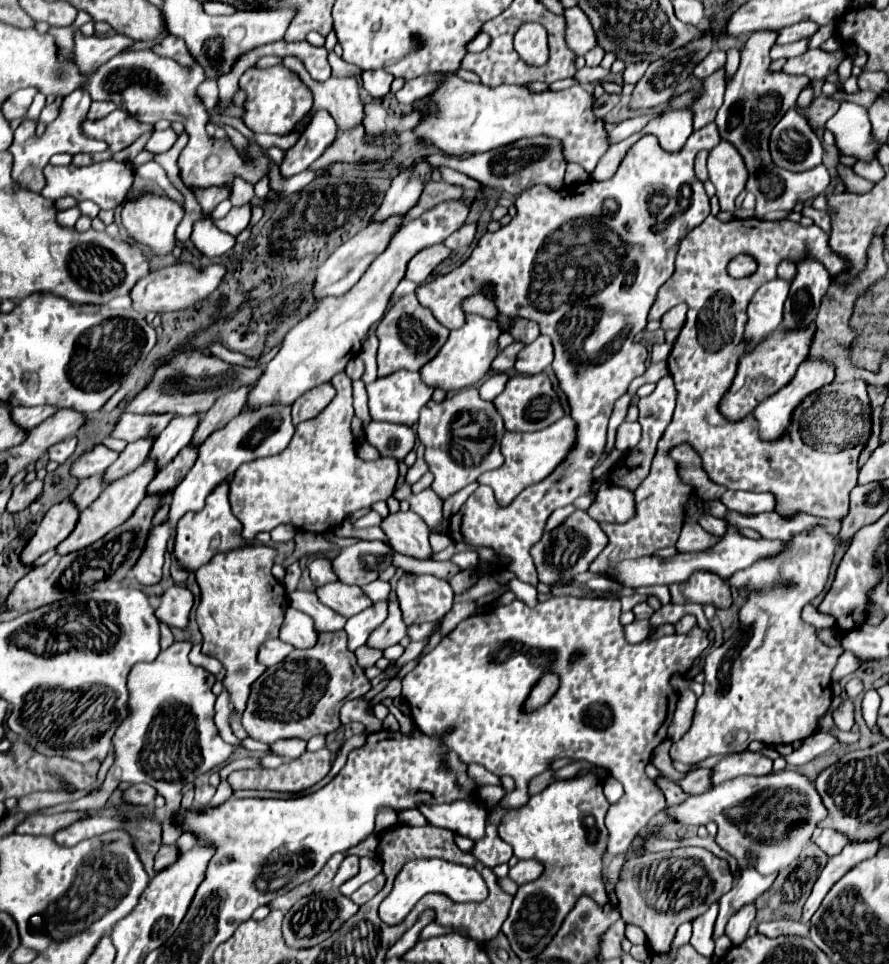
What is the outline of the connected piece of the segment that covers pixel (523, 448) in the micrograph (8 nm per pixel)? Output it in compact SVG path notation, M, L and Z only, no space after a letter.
M570 414L560 418L560 422L554 422L548 426L548 430L538 430L532 434L504 434L502 438L502 454L504 454L504 466L492 472L484 472L478 482L488 484L500 506L508 506L524 488L544 480L566 456L568 450L576 446L576 422Z

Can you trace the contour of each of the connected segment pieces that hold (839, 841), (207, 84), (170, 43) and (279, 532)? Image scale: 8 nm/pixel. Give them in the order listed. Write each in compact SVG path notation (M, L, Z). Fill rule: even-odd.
M824 828L820 830L820 834L814 838L814 842L820 846L820 850L824 850L828 856L836 856L836 852L840 852L846 842L848 842L848 836L838 832L838 830L830 830L830 828Z
M207 79L200 84L197 88L197 95L207 110L213 109L219 100L217 95L217 85L214 83L214 80Z
M170 34L168 38L164 38L164 40L162 40L158 46L154 46L152 50L158 55L174 58L174 60L176 60L178 64L182 64L182 66L192 66L192 64L194 64L194 58L192 58L192 54L188 52L184 40L176 38L176 36L172 36L172 34Z
M282 524L282 526L274 528L270 534L272 534L274 542L288 542L296 536L296 528L292 524Z

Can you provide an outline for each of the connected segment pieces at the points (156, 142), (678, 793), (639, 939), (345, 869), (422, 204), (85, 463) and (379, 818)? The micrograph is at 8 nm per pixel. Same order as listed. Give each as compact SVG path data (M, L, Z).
M172 128L162 130L162 132L154 132L154 134L152 134L152 138L146 142L144 150L152 152L152 154L160 154L160 152L170 150L170 146L174 144L174 140L176 140L176 134L174 134L174 130L172 130Z
M662 776L662 778L658 778L658 780L656 780L656 784L658 784L658 786L660 786L660 790L664 792L668 806L674 806L674 804L678 804L680 800L684 800L684 798L688 796L688 794L684 794L684 792L680 790L680 786L676 786L674 782L668 782L664 776Z
M627 924L625 936L632 945L646 944L646 936L638 926Z
M348 856L348 858L344 858L344 862L340 864L340 870L336 872L336 876L334 876L334 888L338 888L338 886L342 886L346 880L350 880L352 876L356 876L358 874L358 856Z
M428 182L428 186L424 188L424 194L420 196L418 204L408 210L408 218L418 218L420 214L424 214L424 210L430 210L432 206L436 206L436 202L444 202L444 200L460 200L462 198L462 188L460 186L452 186L448 182Z
M102 444L94 446L92 450L84 452L72 466L70 466L70 474L76 480L88 478L88 476L102 476L106 472L106 468L118 458L118 452L112 452L108 448L104 448Z
M382 808L378 812L375 821L375 831L380 833L397 823L398 814L392 810L392 808Z

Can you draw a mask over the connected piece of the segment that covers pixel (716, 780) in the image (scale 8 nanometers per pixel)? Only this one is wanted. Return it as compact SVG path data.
M740 752L732 756L724 756L716 766L710 768L710 782L712 786L722 784L726 780L738 776L766 776L772 772L772 760L760 752Z

